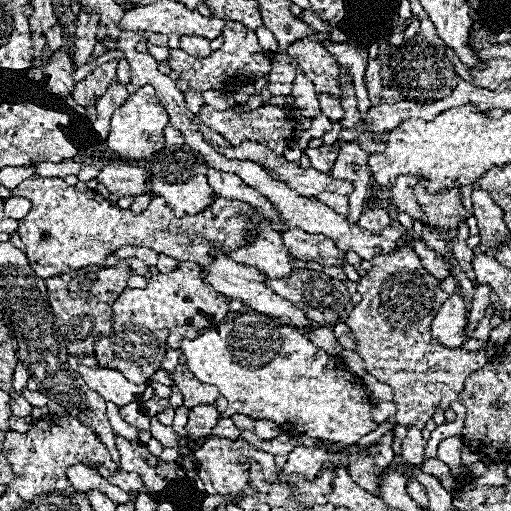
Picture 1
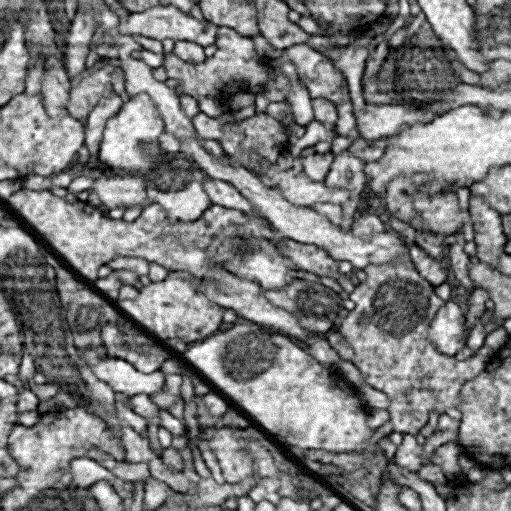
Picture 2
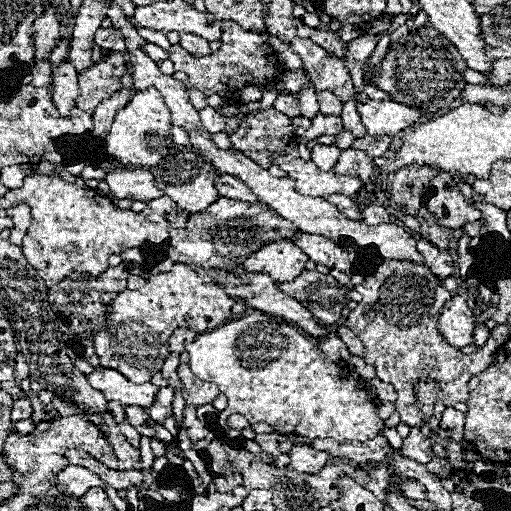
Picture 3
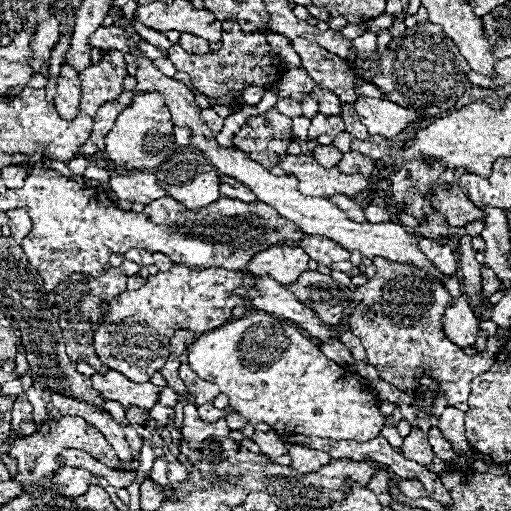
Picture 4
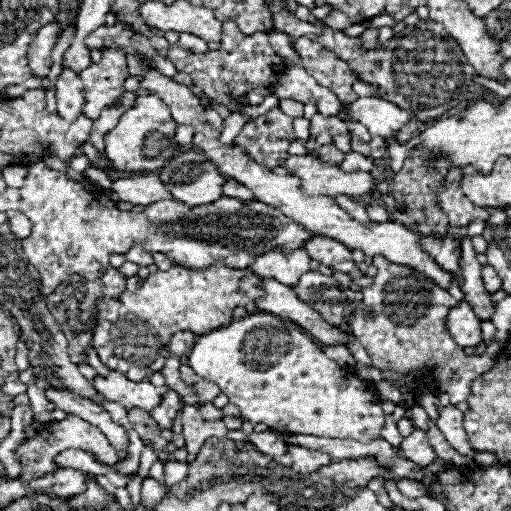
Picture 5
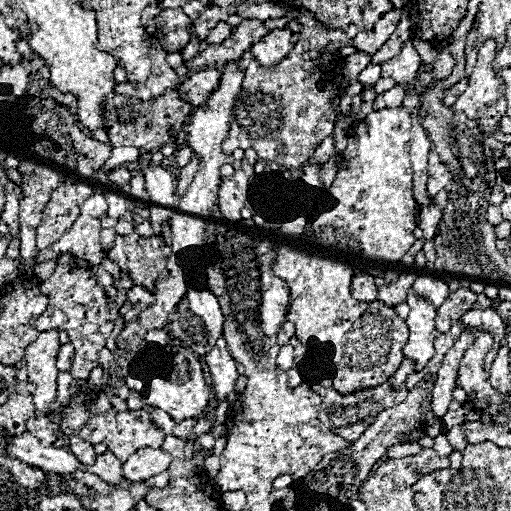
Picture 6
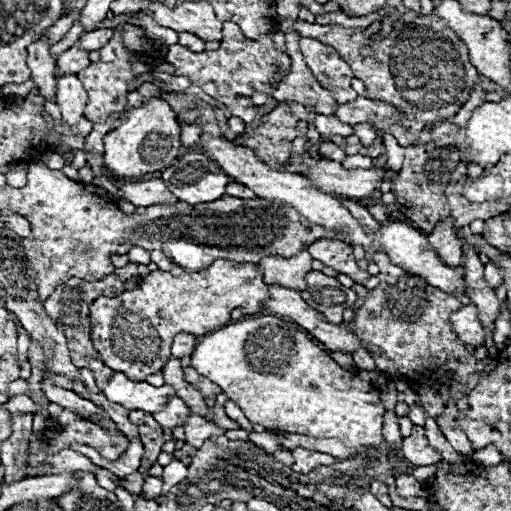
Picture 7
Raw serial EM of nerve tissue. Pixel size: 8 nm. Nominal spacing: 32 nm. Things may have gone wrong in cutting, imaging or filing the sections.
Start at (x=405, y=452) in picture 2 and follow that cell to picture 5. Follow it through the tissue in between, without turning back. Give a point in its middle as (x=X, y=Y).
(x=416, y=449)

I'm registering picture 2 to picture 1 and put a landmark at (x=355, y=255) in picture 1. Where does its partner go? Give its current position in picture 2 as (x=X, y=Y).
(x=348, y=264)

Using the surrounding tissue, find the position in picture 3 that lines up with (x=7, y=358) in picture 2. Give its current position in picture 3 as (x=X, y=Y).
(x=1, y=365)

